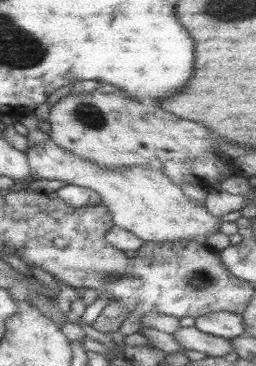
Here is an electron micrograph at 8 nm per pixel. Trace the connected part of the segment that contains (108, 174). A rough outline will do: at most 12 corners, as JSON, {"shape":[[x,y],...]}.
{"shape":[[46,138],[29,179],[96,192],[144,243],[206,239],[221,225],[165,173],[100,168]]}

